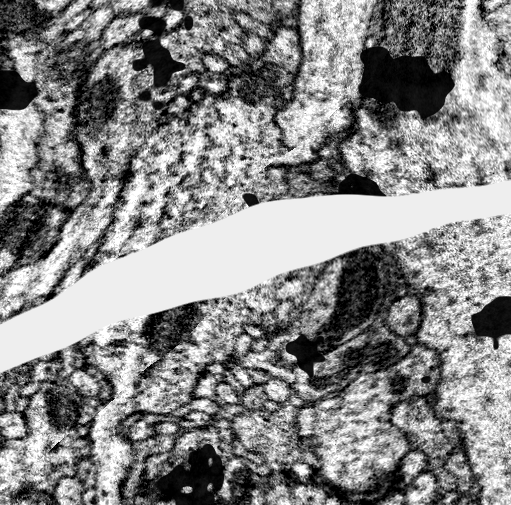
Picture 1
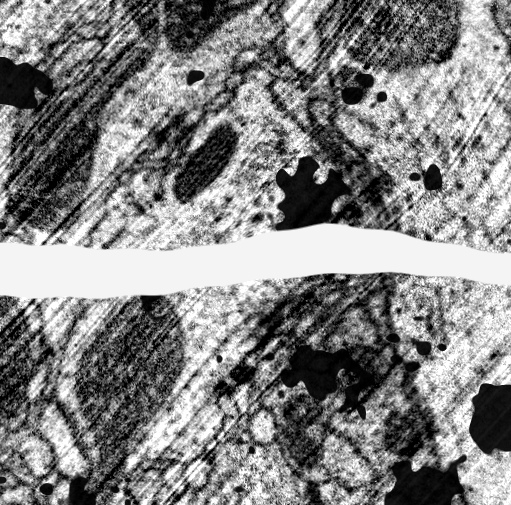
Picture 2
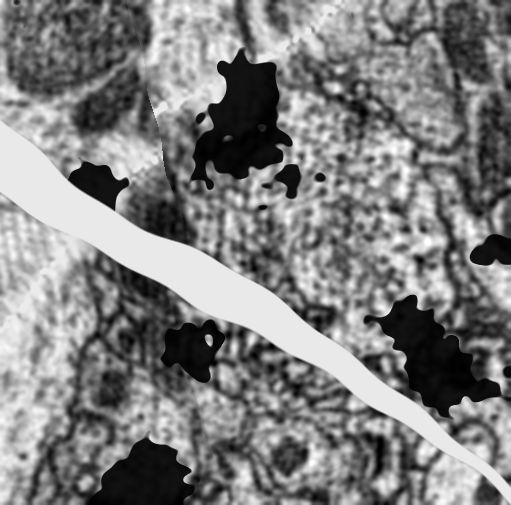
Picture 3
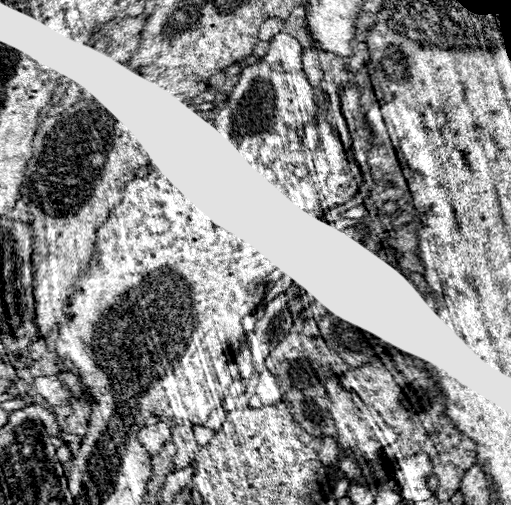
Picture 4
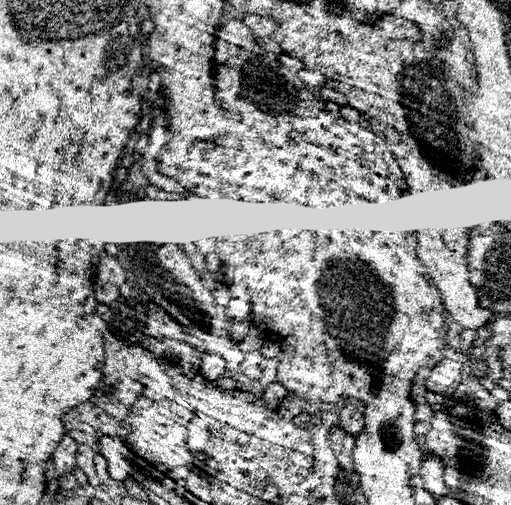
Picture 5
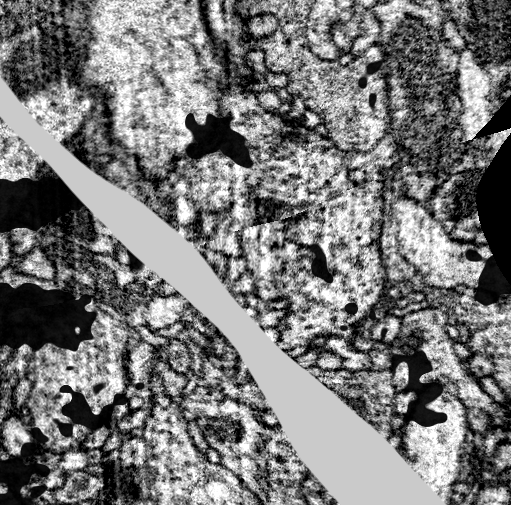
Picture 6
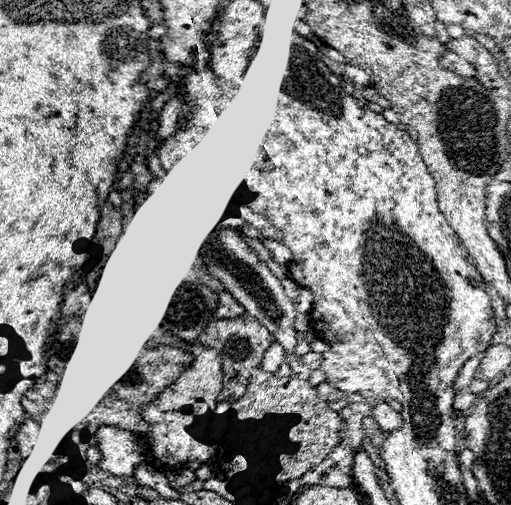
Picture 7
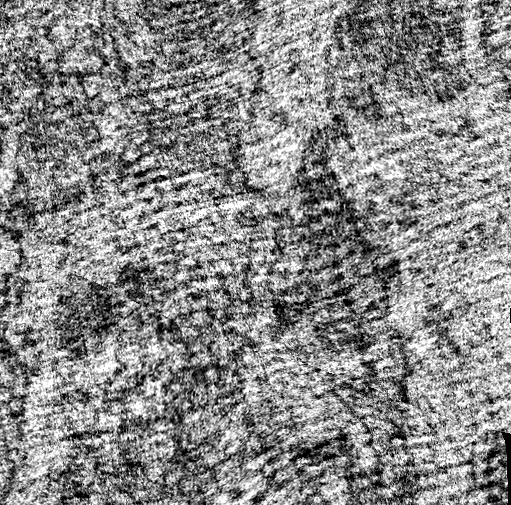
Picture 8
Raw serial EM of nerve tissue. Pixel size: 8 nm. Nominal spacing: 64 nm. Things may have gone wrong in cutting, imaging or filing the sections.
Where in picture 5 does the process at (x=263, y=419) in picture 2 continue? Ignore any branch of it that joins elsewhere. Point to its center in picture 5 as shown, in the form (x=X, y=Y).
(x=213, y=367)

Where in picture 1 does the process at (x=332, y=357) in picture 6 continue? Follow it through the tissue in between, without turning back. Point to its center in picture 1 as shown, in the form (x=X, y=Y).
(x=140, y=430)

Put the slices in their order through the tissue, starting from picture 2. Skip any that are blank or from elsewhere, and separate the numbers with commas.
2, 4, 7, 5, 8, 1, 3, 6

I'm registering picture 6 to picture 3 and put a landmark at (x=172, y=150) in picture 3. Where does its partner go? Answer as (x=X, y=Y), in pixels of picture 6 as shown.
(x=103, y=149)

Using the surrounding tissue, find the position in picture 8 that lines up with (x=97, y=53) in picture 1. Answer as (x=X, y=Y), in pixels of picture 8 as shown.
(x=56, y=75)

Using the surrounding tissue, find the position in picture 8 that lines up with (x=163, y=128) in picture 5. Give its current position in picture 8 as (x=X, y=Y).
(x=302, y=174)

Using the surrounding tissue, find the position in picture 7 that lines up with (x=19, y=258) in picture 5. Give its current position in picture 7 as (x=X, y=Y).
(x=25, y=204)

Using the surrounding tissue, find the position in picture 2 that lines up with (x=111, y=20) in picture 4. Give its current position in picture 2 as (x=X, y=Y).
(x=62, y=40)

